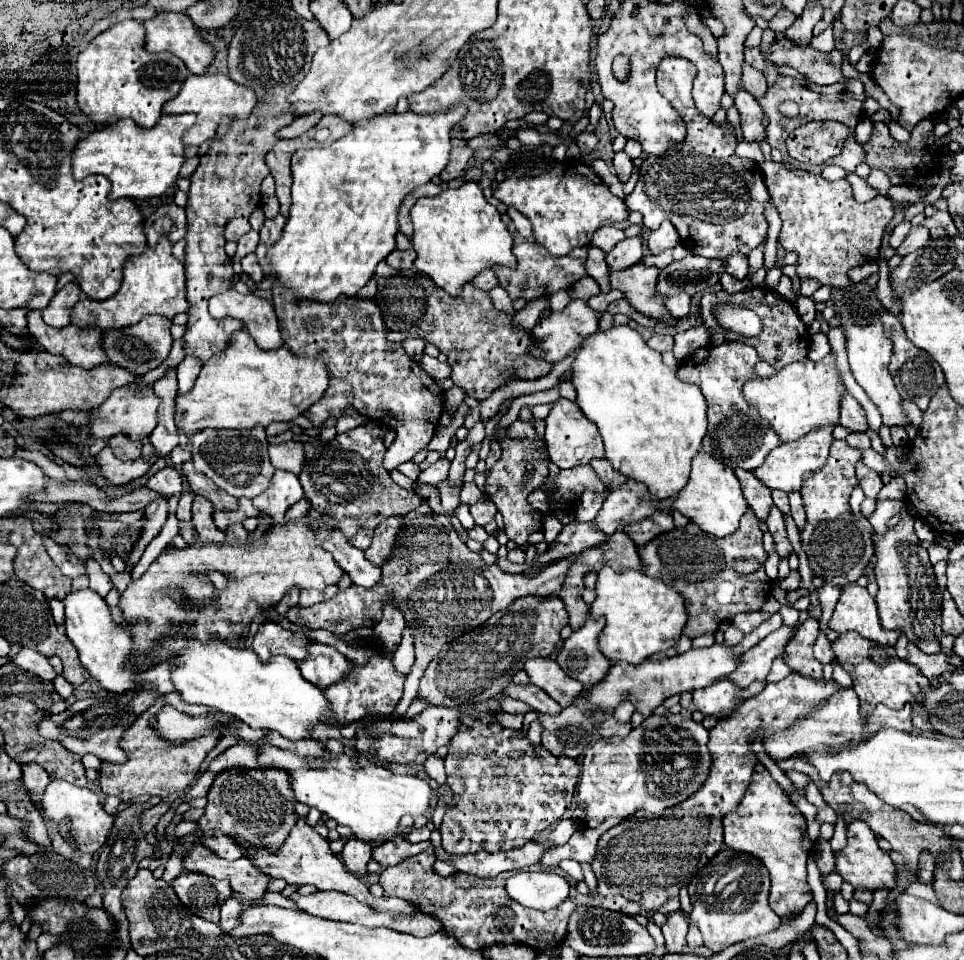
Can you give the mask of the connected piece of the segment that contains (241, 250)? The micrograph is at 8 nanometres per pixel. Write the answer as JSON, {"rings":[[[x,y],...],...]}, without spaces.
{"rings":[[[255,230],[247,232],[243,238],[237,240],[237,256],[239,256],[239,258],[245,258],[247,254],[255,252],[257,242],[259,242],[259,232],[255,232]]]}

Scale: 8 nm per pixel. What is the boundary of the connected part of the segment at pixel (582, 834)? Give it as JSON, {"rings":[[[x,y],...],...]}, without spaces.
{"rings":[[[609,817],[601,825],[597,826],[595,830],[591,830],[591,828],[575,830],[575,834],[569,838],[569,842],[563,844],[563,846],[557,846],[555,850],[549,850],[543,856],[541,864],[559,866],[559,862],[565,860],[565,858],[571,858],[571,860],[577,860],[577,862],[591,862],[595,858],[597,840],[601,838],[601,834],[604,834],[623,820],[619,817]]]}

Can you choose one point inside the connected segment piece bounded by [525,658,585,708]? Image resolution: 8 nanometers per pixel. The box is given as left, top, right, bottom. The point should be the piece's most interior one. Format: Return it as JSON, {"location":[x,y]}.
{"location":[543,672]}

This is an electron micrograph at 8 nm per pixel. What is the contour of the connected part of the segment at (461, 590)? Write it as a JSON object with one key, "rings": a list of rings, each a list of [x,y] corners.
{"rings":[[[423,504],[403,516],[391,558],[383,562],[383,582],[377,582],[371,590],[339,590],[339,594],[323,604],[311,608],[293,606],[287,612],[287,620],[297,626],[323,628],[333,634],[347,634],[361,626],[375,626],[383,616],[383,604],[393,602],[403,616],[407,626],[413,630],[415,640],[415,664],[405,680],[405,692],[395,708],[395,716],[403,716],[419,692],[419,678],[437,652],[451,638],[481,626],[491,614],[505,610],[513,600],[527,594],[555,594],[563,588],[571,558],[559,560],[543,568],[539,574],[507,574],[497,566],[487,566],[479,554],[471,552],[465,542],[457,538],[447,516],[435,514],[429,504]]]}

